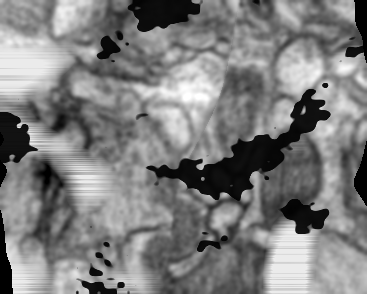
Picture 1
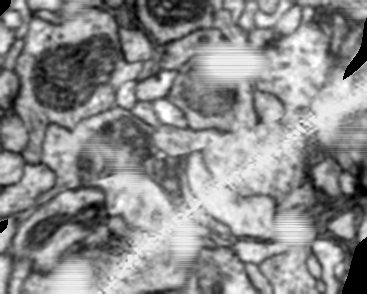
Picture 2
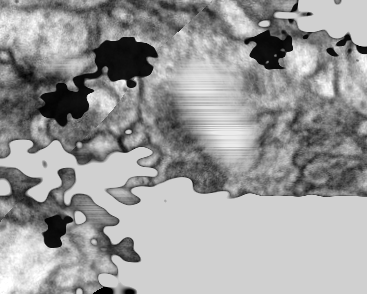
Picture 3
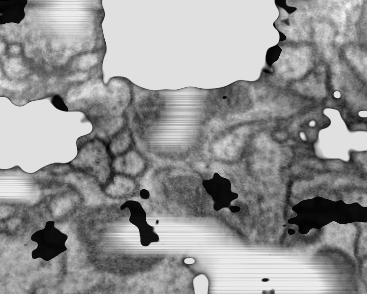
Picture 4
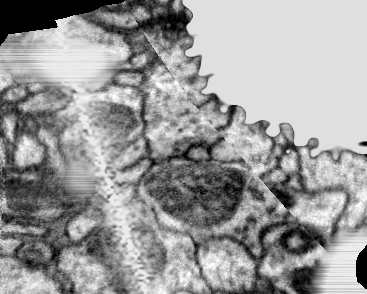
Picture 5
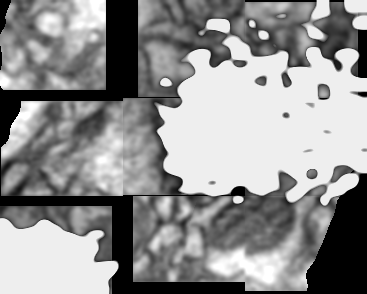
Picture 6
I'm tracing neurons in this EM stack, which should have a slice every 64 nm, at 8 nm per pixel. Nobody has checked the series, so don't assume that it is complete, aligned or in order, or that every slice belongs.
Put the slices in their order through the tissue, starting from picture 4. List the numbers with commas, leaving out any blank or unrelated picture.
4, 3, 1, 5, 6, 2

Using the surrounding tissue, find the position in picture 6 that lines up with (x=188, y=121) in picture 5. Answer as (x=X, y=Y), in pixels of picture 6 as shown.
(x=128, y=159)

